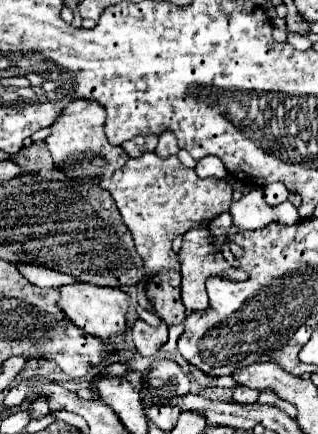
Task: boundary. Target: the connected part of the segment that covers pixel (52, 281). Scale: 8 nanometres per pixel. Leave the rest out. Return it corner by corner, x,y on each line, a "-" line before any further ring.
18,264
18,270
34,284
40,288
60,288
64,284
74,284
78,282
74,276
70,274
62,274
50,268
42,268
42,266
34,266
34,264

